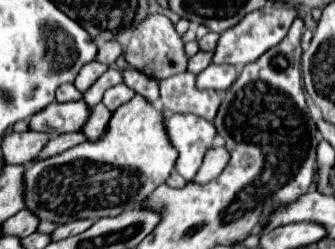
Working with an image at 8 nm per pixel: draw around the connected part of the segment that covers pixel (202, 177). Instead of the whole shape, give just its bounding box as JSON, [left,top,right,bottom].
[193,147,231,183]

